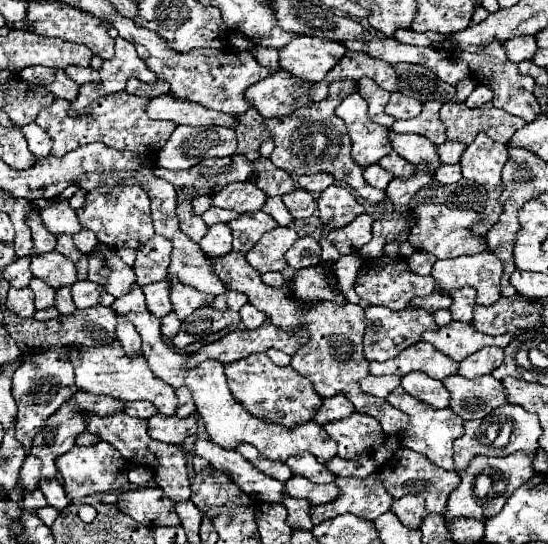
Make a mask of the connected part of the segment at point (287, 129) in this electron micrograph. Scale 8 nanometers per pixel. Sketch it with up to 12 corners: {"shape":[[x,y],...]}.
{"shape":[[358,89],[266,119],[270,161],[290,173],[330,173],[370,203],[386,201],[350,157],[336,105]]}

